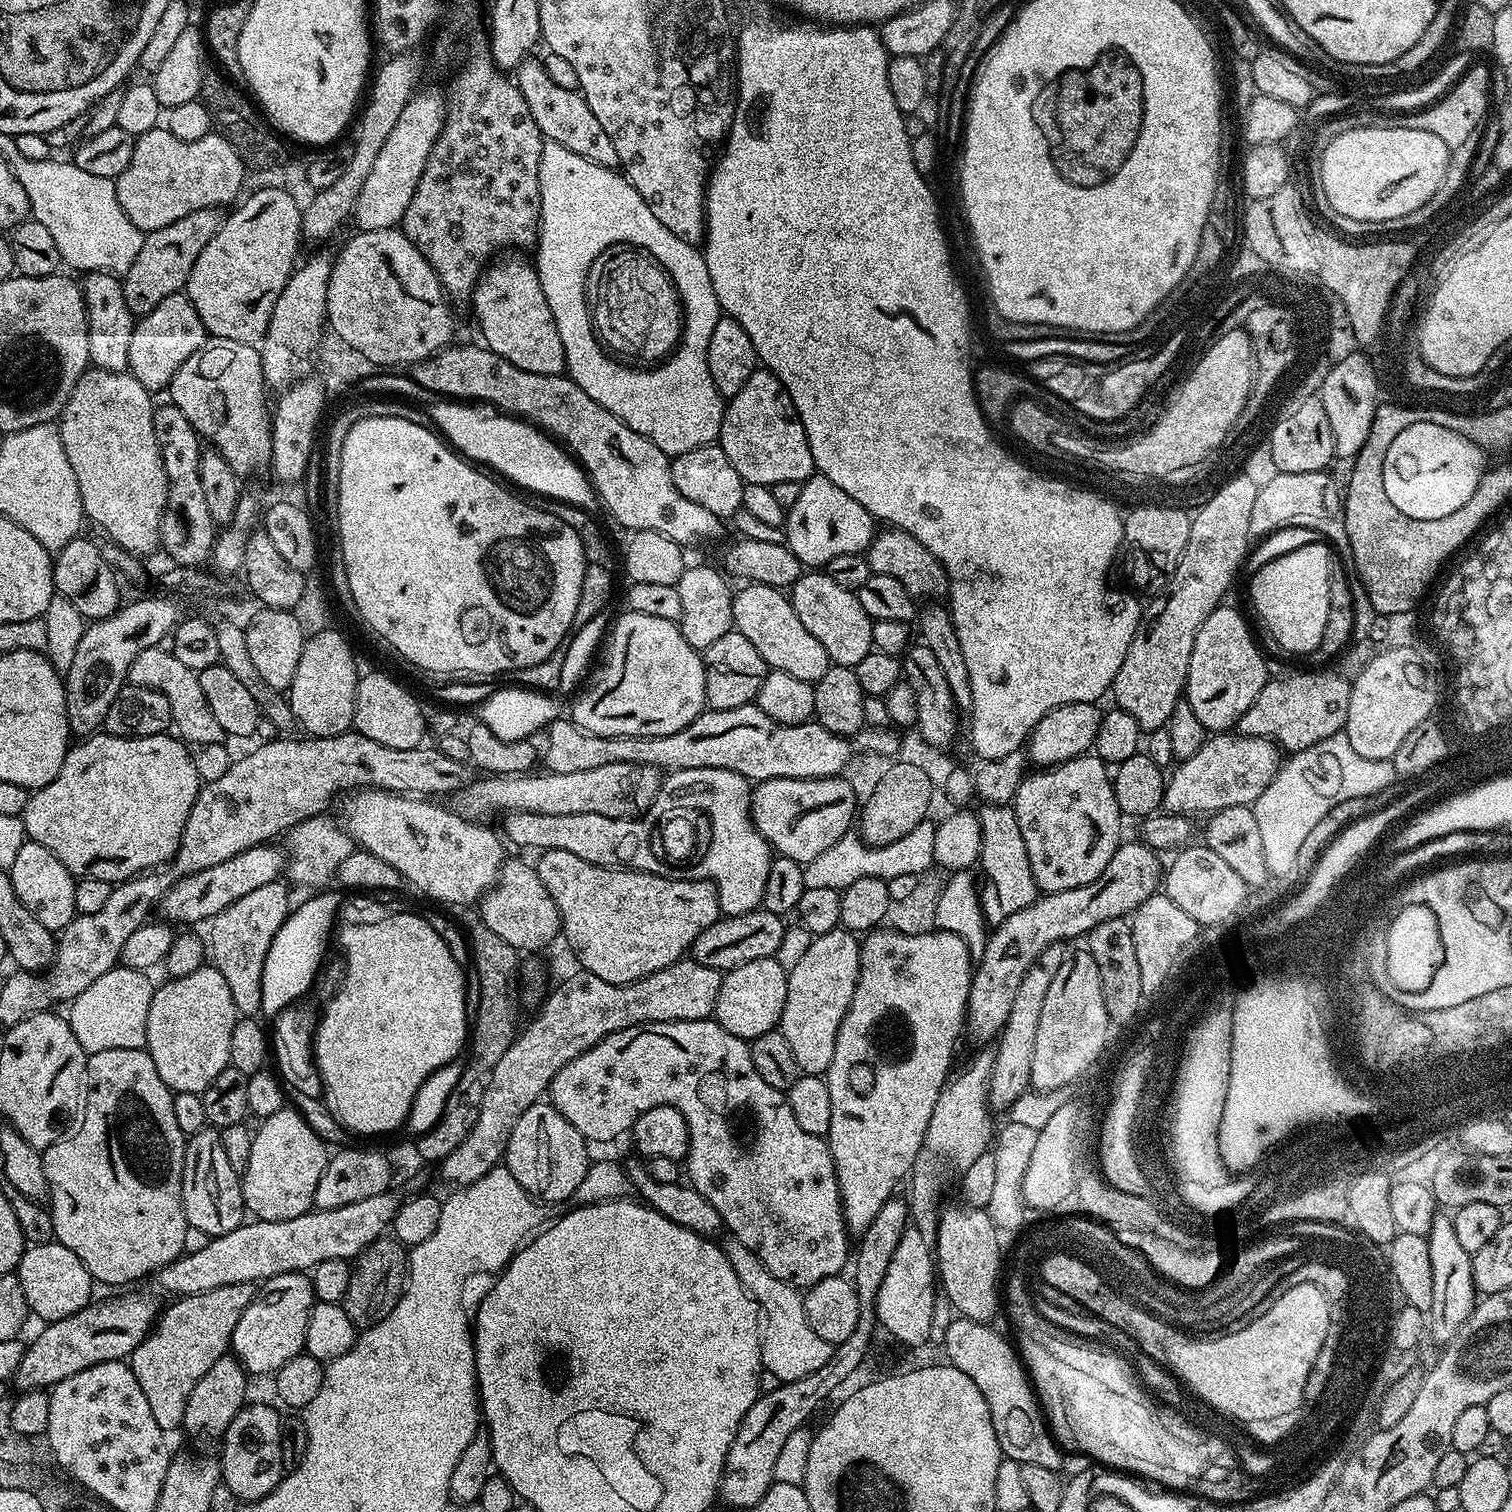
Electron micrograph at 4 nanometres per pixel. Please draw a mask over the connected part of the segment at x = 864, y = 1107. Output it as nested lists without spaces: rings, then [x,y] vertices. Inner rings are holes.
[[[873,930],[863,937],[860,945],[860,973],[858,986],[854,990],[854,998],[850,998],[850,1006],[846,1010],[846,1018],[842,1018],[842,1026],[838,1026],[838,1038],[834,1042],[834,1058],[830,1058],[830,1066],[824,1076],[826,1086],[830,1090],[830,1130],[826,1137],[828,1149],[834,1158],[836,1177],[840,1187],[840,1204],[844,1208],[844,1227],[849,1233],[862,1234],[878,1218],[878,1210],[890,1199],[893,1199],[896,1187],[905,1183],[911,1173],[919,1148],[923,1144],[923,1136],[930,1126],[931,1115],[934,1114],[940,1091],[950,1079],[952,1055],[956,1052],[956,1043],[960,1040],[960,1032],[966,1028],[968,995],[972,985],[974,956],[968,944],[958,934],[951,931],[931,930],[924,933],[906,934],[893,930]]]

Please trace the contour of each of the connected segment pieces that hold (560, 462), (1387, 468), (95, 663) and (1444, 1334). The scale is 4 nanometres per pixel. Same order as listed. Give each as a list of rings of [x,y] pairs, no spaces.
[[[468,402],[436,403],[440,404],[430,408],[431,423],[457,453],[463,454],[469,461],[489,464],[484,465],[489,469],[497,468],[501,477],[509,476],[513,485],[521,484],[528,492],[565,500],[585,510],[595,509],[595,504],[598,504],[596,489],[583,467],[555,439],[549,438],[539,428],[511,415],[484,406],[473,406]]]
[[[1417,422],[1403,430],[1391,443],[1390,450],[1386,450],[1382,466],[1382,486],[1386,486],[1386,495],[1389,496],[1390,502],[1394,502],[1394,506],[1398,506],[1398,510],[1402,510],[1402,514],[1415,520],[1446,518],[1446,514],[1454,514],[1454,510],[1463,506],[1472,497],[1474,490],[1478,490],[1480,478],[1486,471],[1484,456],[1485,449],[1462,434],[1436,426],[1434,422]]]
[[[160,595],[162,596],[152,596],[149,600],[136,600],[133,604],[125,603],[117,608],[113,616],[108,616],[104,620],[93,620],[85,627],[82,642],[78,642],[78,650],[74,650],[74,663],[62,676],[66,694],[68,730],[73,737],[91,736],[103,729],[106,714],[110,706],[114,706],[114,698],[118,698],[120,691],[126,687],[128,671],[134,658],[138,658],[140,649],[163,645],[166,637],[175,629],[182,616],[180,608],[171,600],[171,595]]]
[[[1438,1214],[1432,1219],[1426,1239],[1430,1246],[1430,1271],[1434,1274],[1434,1302],[1430,1302],[1430,1310],[1426,1313],[1426,1328],[1437,1340],[1437,1345],[1443,1346],[1452,1341],[1458,1330],[1462,1330],[1466,1318],[1470,1318],[1478,1303],[1472,1277],[1472,1253],[1459,1244],[1452,1216],[1448,1214]]]

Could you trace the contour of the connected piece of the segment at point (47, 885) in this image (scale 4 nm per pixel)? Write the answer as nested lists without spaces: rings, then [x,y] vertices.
[[[25,839],[15,855],[10,875],[18,902],[22,902],[22,906],[26,906],[26,910],[30,910],[30,914],[34,914],[34,918],[38,918],[38,922],[42,922],[42,926],[49,928],[52,933],[59,933],[71,920],[76,919],[78,913],[74,906],[74,890],[77,877],[72,875],[69,868],[62,866],[62,862],[58,862],[58,858],[54,858],[46,846]]]

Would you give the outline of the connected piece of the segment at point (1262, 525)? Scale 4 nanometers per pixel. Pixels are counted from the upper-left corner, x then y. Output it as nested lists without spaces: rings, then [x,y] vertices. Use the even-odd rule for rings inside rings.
[[[1327,471],[1290,474],[1276,472],[1256,490],[1254,506],[1250,509],[1252,536],[1263,538],[1284,527],[1308,527],[1319,529],[1339,517],[1342,512],[1342,488]]]

